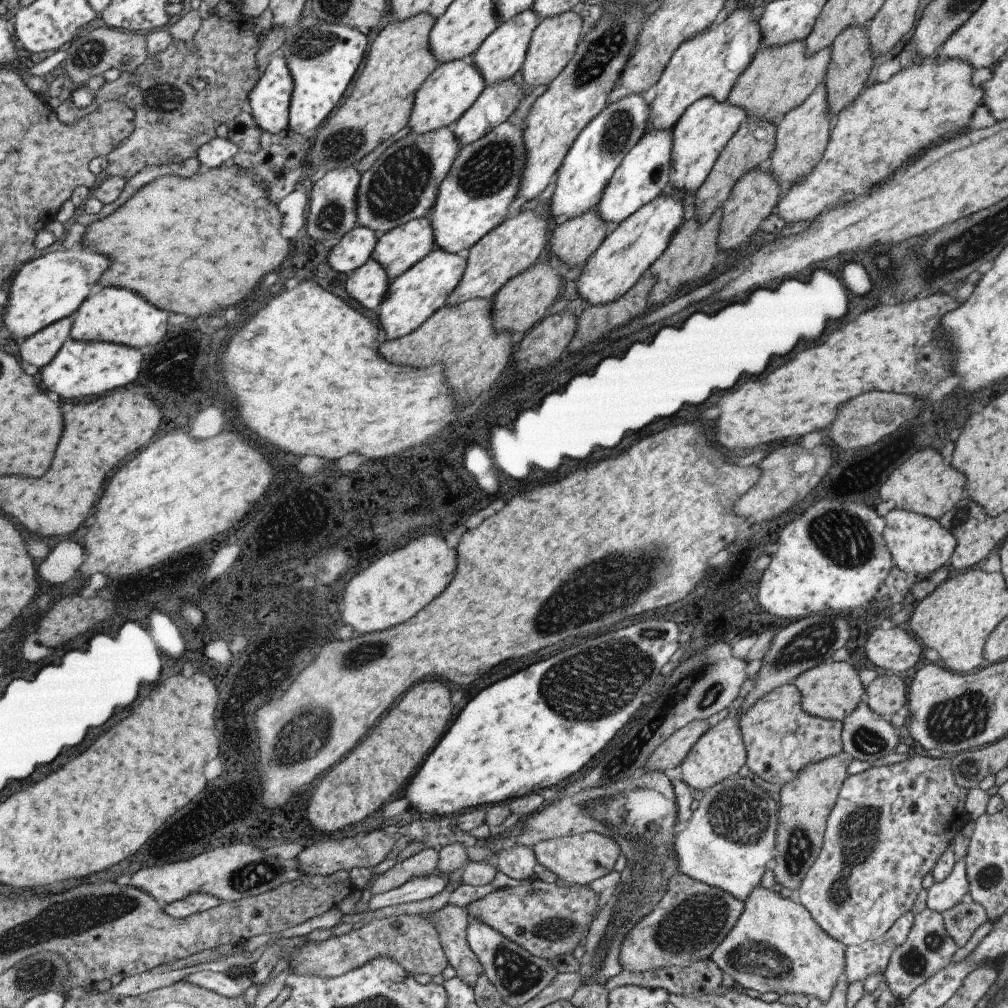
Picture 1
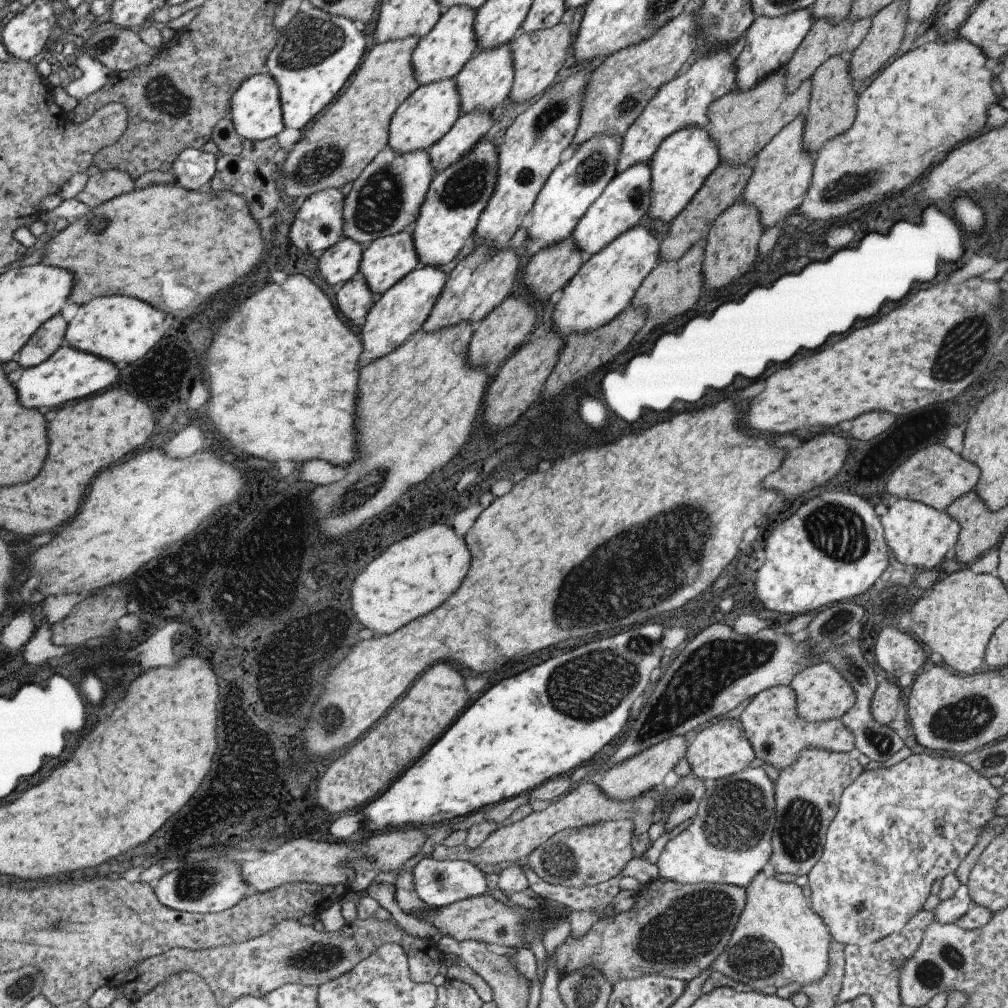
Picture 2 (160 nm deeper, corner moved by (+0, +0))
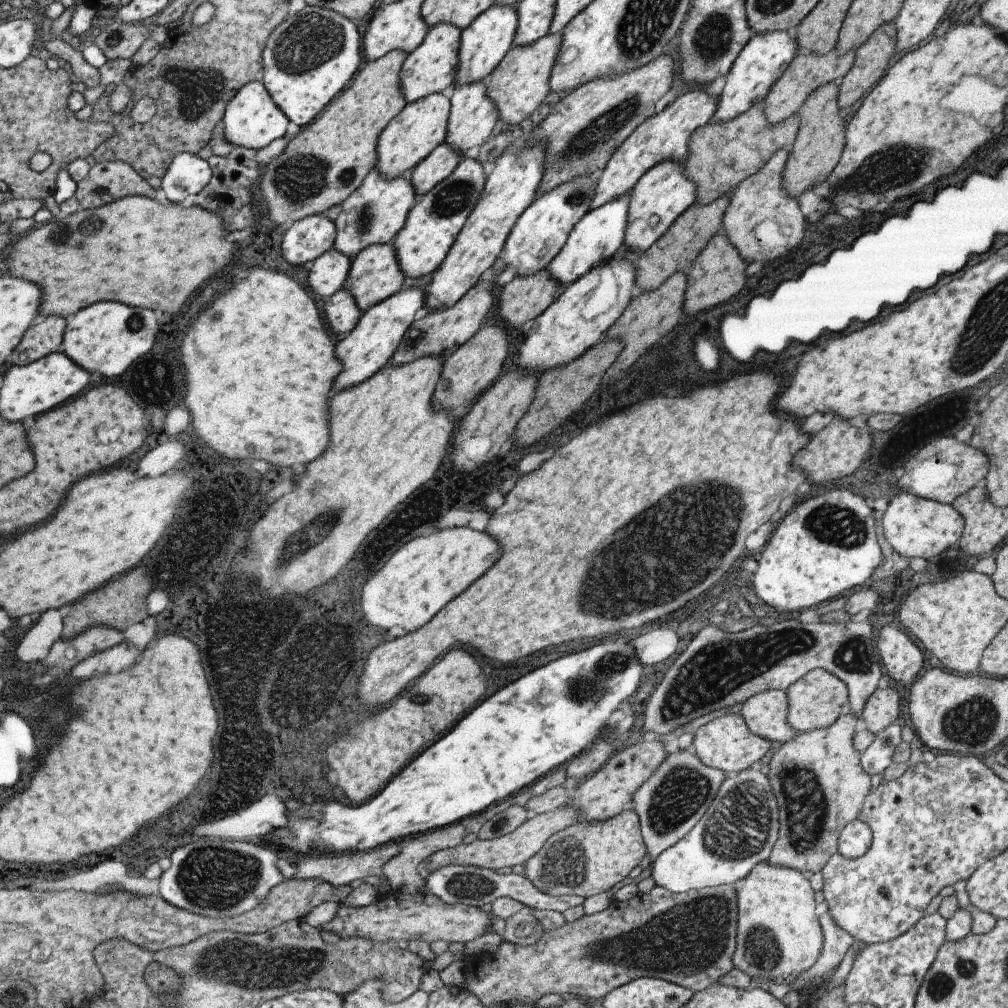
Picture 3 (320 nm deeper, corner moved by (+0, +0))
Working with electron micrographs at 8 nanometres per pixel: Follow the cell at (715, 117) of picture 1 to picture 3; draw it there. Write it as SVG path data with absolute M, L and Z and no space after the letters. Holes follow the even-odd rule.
M661 161L652 166L627 192L626 227L622 244L631 252L641 254L651 246L671 223L694 202L695 187L682 173L683 163Z

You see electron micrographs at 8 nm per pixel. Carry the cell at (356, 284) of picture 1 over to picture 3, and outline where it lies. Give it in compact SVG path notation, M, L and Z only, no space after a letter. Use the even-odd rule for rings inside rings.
M339 289L323 302L325 322L333 334L347 334L353 330L362 312L347 289Z

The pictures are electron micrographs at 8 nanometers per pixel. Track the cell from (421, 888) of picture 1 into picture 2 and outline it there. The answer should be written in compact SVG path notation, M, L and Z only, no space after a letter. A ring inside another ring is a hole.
M429 856L417 862L412 870L416 895L429 908L438 909L455 901L483 895L487 890L485 873L475 863L469 861L459 859L438 861Z

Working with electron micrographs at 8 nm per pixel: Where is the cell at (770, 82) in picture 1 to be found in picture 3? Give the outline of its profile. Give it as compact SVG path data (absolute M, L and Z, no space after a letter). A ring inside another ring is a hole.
M762 102L751 105L743 114L731 121L714 123L710 120L705 126L697 128L690 136L686 159L682 173L695 187L694 202L708 205L719 197L729 197L736 186L748 176L755 174L779 149L788 153L798 129L799 119L796 113L776 125L767 124L762 113Z

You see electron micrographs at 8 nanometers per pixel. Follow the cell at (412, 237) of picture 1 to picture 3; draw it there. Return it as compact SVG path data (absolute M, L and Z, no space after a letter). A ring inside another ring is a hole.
M391 244L369 245L350 259L347 280L343 283L342 288L348 290L354 303L363 313L370 306L398 293L401 290L404 277L395 260L394 249Z

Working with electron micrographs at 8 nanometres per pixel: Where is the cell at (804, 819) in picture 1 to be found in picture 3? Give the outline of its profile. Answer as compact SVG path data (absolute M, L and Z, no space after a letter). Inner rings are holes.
M851 711L841 713L825 728L797 733L771 756L764 771L777 803L778 835L767 863L815 873L836 853L839 832L856 819L871 786L852 743L860 724Z

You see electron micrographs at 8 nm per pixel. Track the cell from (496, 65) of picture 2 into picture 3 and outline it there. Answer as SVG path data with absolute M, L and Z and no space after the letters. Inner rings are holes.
M485 82L468 85L455 84L449 88L450 107L446 124L444 143L449 145L461 158L467 150L480 147L489 138L496 126L498 114L495 105L487 98Z

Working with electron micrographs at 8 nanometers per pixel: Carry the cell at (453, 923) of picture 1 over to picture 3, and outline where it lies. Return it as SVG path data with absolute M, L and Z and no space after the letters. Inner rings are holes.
M461 821L405 838L405 840L399 840L398 845L401 847L401 850L382 866L386 880L391 886L389 890L394 890L396 893L409 894L423 891L424 879L417 873L417 864L419 864L421 860L428 858L430 854L433 854L435 851L461 844L461 840L465 838L467 833L469 832L466 832L464 822Z

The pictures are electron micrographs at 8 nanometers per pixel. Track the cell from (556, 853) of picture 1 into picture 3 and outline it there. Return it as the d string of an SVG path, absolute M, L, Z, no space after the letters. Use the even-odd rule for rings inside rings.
M627 808L604 821L573 822L563 830L551 835L545 841L545 844L531 858L525 861L523 876L540 893L556 897L577 895L584 899L592 894L605 892L605 890L613 888L615 884L619 884L623 878L627 877L638 866L645 854L646 846L640 833L637 815L631 808Z

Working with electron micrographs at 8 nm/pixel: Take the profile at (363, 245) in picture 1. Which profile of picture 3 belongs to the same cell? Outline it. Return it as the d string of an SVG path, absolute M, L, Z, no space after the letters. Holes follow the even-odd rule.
M331 248L313 261L307 272L307 284L315 294L327 298L342 288L349 267L350 259Z

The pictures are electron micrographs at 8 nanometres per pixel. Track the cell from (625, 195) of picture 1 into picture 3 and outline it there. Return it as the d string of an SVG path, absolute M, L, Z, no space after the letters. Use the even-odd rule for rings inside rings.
M625 194L606 202L599 208L587 211L579 219L579 222L575 223L561 250L543 270L562 288L583 276L595 265L600 265L603 261L611 258L615 254L615 250L622 244L624 228L626 227L627 205L628 198Z

